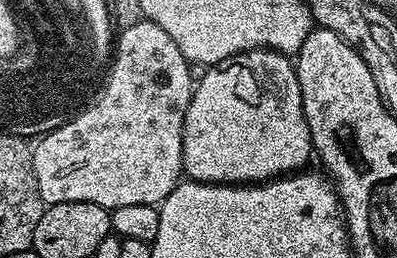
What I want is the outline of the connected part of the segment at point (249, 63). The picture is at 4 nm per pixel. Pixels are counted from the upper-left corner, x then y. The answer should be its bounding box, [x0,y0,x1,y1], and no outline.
[183,48,314,183]

